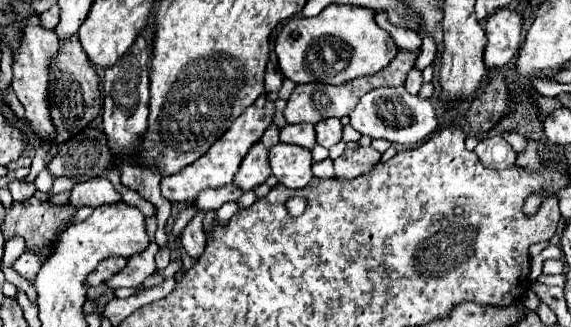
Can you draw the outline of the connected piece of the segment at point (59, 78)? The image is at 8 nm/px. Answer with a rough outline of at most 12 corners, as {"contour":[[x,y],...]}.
{"contour":[[77,36],[61,40],[49,66],[53,140],[33,156],[34,183],[49,148],[87,128],[99,114],[99,76]]}

